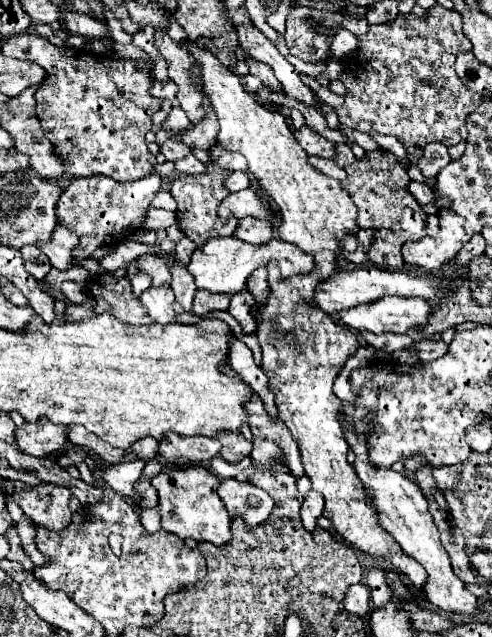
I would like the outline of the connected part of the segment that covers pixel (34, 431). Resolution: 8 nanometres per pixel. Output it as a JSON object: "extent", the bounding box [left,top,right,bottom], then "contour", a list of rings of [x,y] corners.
{"extent":[16,416,66,458],"contour":[[[46,416],[34,423],[25,423],[24,428],[18,428],[16,432],[18,448],[38,458],[52,458],[60,454],[66,442],[66,426],[54,426]]]}

